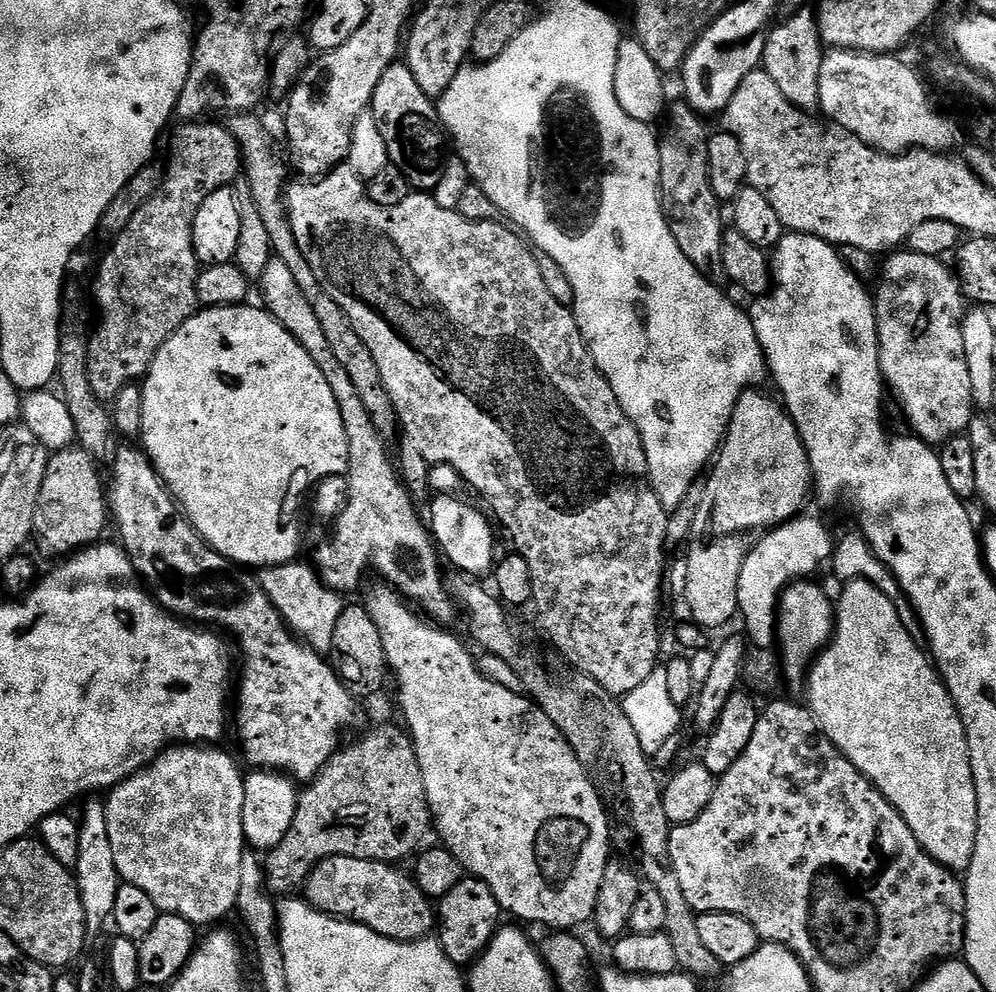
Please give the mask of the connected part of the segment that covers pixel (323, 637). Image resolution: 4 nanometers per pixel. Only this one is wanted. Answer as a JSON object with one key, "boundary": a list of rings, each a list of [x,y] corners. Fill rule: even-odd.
{"boundary":[[[295,560],[277,567],[263,568],[259,571],[258,583],[279,610],[280,616],[287,621],[289,629],[316,652],[328,654],[333,646],[335,623],[346,604],[341,593],[325,587],[319,573],[309,563],[300,563]]]}

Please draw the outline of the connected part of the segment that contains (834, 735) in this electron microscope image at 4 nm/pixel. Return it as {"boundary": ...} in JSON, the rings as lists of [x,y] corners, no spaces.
{"boundary":[[[849,580],[843,585],[844,593],[834,608],[834,631],[828,646],[816,657],[807,677],[808,701],[807,707],[813,716],[816,717],[816,723],[830,738],[830,742],[843,754],[851,764],[858,769],[865,778],[870,781],[882,795],[896,807],[902,814],[906,826],[918,838],[918,842],[944,868],[950,868],[957,874],[967,873],[970,862],[974,858],[974,846],[976,845],[976,835],[978,834],[978,794],[974,786],[974,774],[972,773],[972,763],[968,753],[968,739],[964,733],[964,723],[956,709],[956,703],[948,692],[943,680],[940,679],[939,672],[936,671],[933,661],[926,655],[925,649],[918,645],[917,637],[910,635],[906,626],[902,626],[902,618],[898,618],[898,610],[894,610],[894,602],[865,580]]]}

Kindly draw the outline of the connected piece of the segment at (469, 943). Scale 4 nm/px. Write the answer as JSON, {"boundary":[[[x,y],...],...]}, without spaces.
{"boundary":[[[468,874],[438,900],[438,939],[446,958],[457,966],[468,966],[488,947],[501,927],[502,909],[486,882]]]}

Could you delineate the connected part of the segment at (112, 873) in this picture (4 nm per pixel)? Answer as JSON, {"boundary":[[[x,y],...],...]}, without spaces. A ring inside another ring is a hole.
{"boundary":[[[90,798],[84,803],[82,818],[79,817],[78,858],[72,872],[76,878],[79,897],[82,901],[83,914],[86,915],[86,926],[89,937],[96,938],[104,924],[111,919],[114,901],[121,880],[114,863],[114,852],[110,845],[109,827],[106,825],[105,801]]]}

